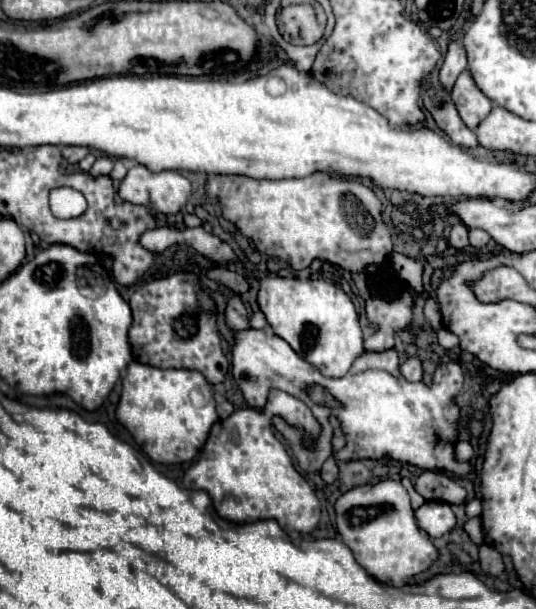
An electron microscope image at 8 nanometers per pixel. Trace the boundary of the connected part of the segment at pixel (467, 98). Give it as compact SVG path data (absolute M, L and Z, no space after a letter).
M463 70L463 74L459 74L451 90L451 98L459 110L459 116L471 130L475 130L493 108L493 102L477 88L469 70Z

